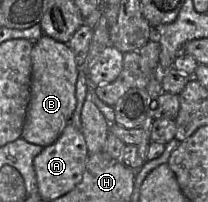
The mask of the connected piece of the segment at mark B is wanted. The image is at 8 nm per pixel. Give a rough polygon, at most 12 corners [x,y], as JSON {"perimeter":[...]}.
{"perimeter":[[43,34],[31,51],[21,138],[54,143],[76,108],[79,66]]}

